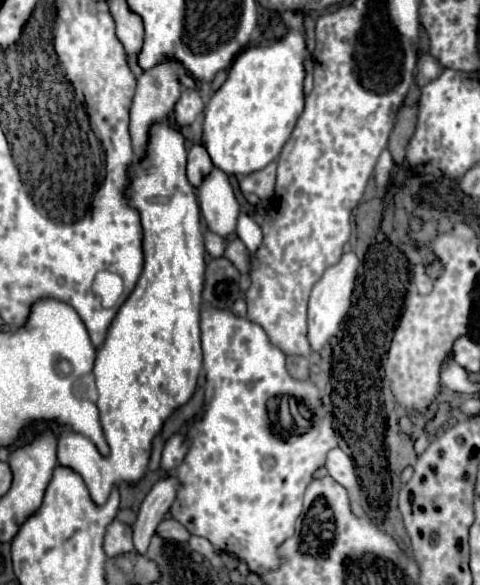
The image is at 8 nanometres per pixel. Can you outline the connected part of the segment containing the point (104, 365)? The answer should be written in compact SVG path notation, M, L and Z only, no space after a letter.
M159 123L151 127L145 159L141 163L135 163L131 169L129 197L131 197L131 205L141 215L145 267L133 293L115 315L107 331L107 339L97 351L97 359L93 367L95 383L99 391L97 407L99 407L101 427L111 453L107 459L101 457L99 451L95 451L95 445L87 437L73 431L61 435L57 443L59 465L69 467L83 477L95 505L103 505L115 485L121 483L137 485L145 477L155 435L161 431L167 417L191 399L203 365L201 339L199 339L201 335L199 315L201 315L201 293L205 285L205 239L201 233L201 215L199 215L195 189L185 177L185 163L187 163L187 151L183 145L183 135L173 125Z

